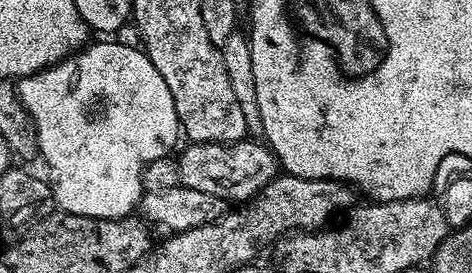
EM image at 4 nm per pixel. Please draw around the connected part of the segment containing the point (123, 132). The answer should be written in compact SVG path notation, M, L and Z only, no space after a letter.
M94 41L88 42L82 49L70 54L66 59L62 59L60 63L54 63L51 67L48 67L45 71L40 71L37 77L24 77L18 80L17 90L19 93L19 101L23 104L23 107L27 110L28 115L31 117L31 125L35 129L35 142L37 144L38 154L43 154L43 159L47 162L47 167L51 170L49 174L51 184L51 198L54 206L58 208L60 212L68 215L80 215L81 217L93 217L94 219L126 219L138 208L139 199L142 197L144 188L142 185L142 173L146 169L146 166L150 162L157 160L157 158L165 158L170 156L172 152L176 150L175 142L181 139L181 128L179 126L179 118L177 117L177 109L173 105L173 93L169 93L169 85L165 85L165 77L161 77L161 73L157 73L157 69L153 65L153 61L149 61L146 51L139 47L130 47L129 45L121 45L114 41L108 41L108 43L94 43Z

